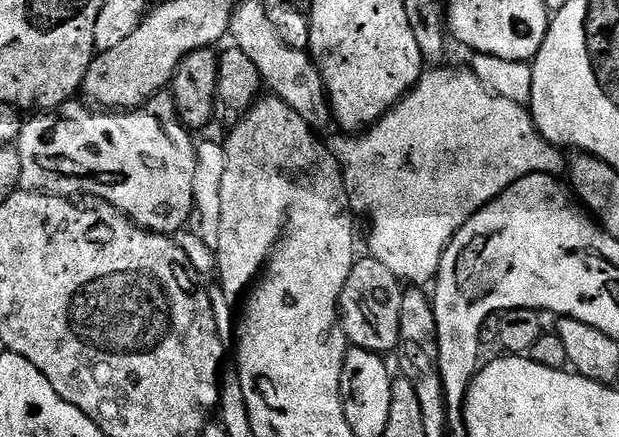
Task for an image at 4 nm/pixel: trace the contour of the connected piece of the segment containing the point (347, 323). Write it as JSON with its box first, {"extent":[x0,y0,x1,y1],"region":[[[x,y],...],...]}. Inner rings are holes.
{"extent":[340,254,404,354],"region":[[[371,254],[365,255],[365,260],[364,257],[357,259],[340,295],[340,324],[349,345],[381,354],[395,353],[400,342],[404,294],[401,281],[394,274],[390,274],[390,270],[382,266],[382,262],[375,260]]]}

